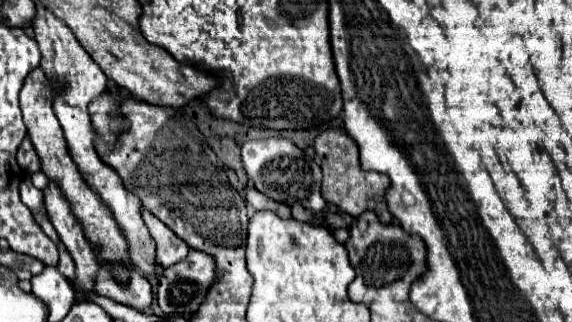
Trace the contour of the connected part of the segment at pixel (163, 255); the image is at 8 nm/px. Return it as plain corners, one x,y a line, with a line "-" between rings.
142,211
142,217
144,217
144,223
146,223
150,235
152,235
154,241
156,241
156,247
158,247
156,259
158,259
158,263
164,265
164,267
170,267
170,265
180,263
180,261
188,255
188,251
190,251
190,247
186,245
186,241
180,239
180,237
178,237
168,225
164,225
158,217
152,217
152,213

